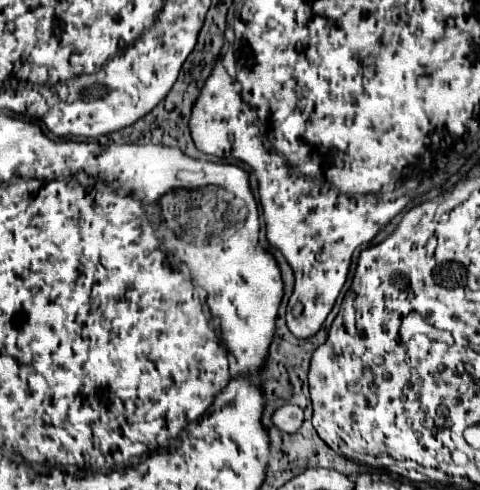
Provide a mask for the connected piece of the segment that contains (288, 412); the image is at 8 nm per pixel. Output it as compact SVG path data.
M282 406L282 408L276 410L272 420L280 430L294 434L294 432L298 432L302 428L304 410L300 406Z

